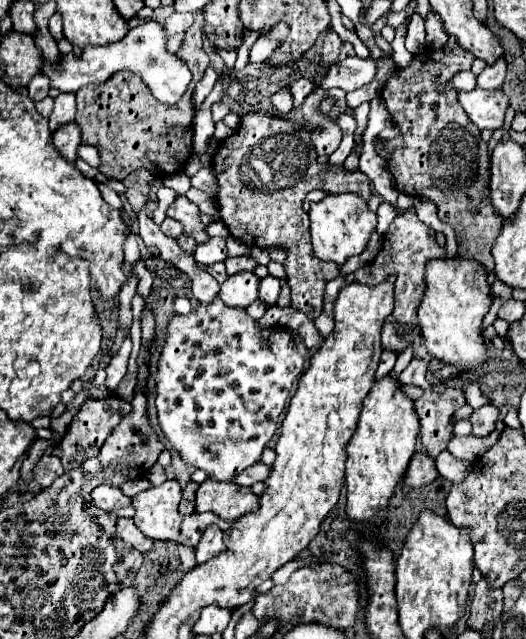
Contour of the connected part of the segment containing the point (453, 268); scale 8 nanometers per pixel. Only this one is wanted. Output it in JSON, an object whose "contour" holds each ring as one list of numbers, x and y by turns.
{"contour":[[461,256,429,260,425,268,425,296,417,308,419,326,427,350,445,364,461,370,475,370,485,362,487,344,481,336,481,322,493,298,489,296,489,282,485,282,485,268,477,260]]}

